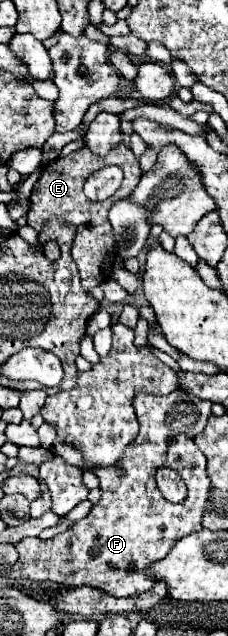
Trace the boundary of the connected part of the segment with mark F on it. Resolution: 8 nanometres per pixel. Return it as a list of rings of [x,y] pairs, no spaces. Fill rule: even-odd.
[[[172,391],[170,395],[158,397],[158,395],[146,395],[140,393],[134,397],[134,409],[140,423],[140,433],[136,441],[132,443],[132,449],[126,451],[126,455],[110,467],[94,469],[94,475],[100,479],[102,497],[92,507],[92,511],[74,523],[68,531],[52,537],[52,539],[38,539],[38,537],[24,537],[20,543],[16,543],[16,549],[20,553],[18,567],[22,571],[28,569],[30,581],[52,581],[58,585],[68,587],[98,587],[114,597],[130,597],[134,593],[142,593],[154,587],[156,579],[152,579],[146,571],[152,563],[168,555],[168,551],[176,545],[178,539],[192,531],[202,531],[202,517],[208,509],[208,491],[210,491],[210,479],[206,473],[206,459],[204,453],[200,453],[194,445],[196,433],[200,433],[206,427],[212,403],[202,399],[186,399],[184,391]],[[160,467],[174,469],[182,481],[186,483],[188,494],[186,501],[180,505],[172,505],[166,501],[156,485],[156,471]]]

